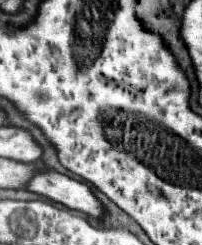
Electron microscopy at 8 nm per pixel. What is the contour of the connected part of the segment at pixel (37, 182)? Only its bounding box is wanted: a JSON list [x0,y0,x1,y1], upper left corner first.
[27,170,107,218]

